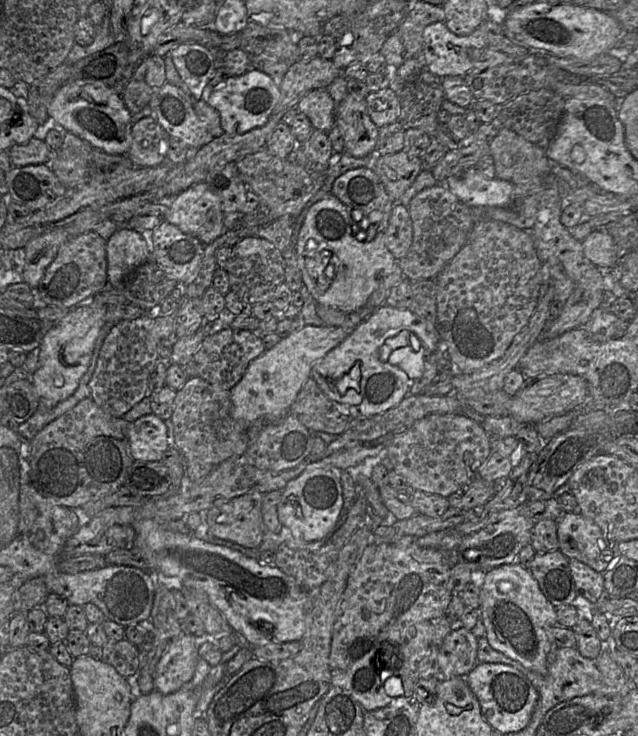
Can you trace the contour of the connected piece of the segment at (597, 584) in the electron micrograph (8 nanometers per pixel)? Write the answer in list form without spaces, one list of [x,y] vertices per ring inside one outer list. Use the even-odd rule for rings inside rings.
[[[574,558],[569,559],[569,565],[578,594],[592,604],[595,604],[600,597],[606,597],[602,573]]]

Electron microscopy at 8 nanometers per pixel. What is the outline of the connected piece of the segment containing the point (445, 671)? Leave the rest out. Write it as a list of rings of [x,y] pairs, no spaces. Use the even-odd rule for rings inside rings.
[[[467,629],[451,631],[440,646],[442,679],[466,677],[478,663],[478,639]]]

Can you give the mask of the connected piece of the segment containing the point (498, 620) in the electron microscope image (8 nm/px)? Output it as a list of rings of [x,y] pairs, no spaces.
[[[528,543],[515,562],[485,573],[481,579],[479,610],[491,647],[526,669],[544,675],[549,657],[556,649],[552,629],[557,625],[557,608],[546,599],[529,571],[535,554],[536,550]]]

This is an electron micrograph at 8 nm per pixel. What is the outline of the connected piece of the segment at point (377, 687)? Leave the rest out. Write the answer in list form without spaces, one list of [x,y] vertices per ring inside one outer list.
[[[406,536],[392,544],[369,544],[362,553],[354,571],[352,572],[340,603],[339,616],[333,627],[331,641],[331,684],[332,686],[339,687],[345,692],[349,693],[360,704],[365,712],[383,708],[392,702],[392,696],[387,695],[385,692],[385,682],[382,683],[381,676],[399,678],[404,689],[403,695],[410,697],[410,700],[412,699],[412,694],[415,692],[415,687],[419,680],[418,665],[420,661],[429,653],[430,648],[433,645],[434,620],[445,617],[446,609],[452,598],[450,578],[451,567],[448,564],[448,560],[445,558],[445,554],[438,549],[419,546],[416,542],[416,539],[417,538],[412,536]]]

